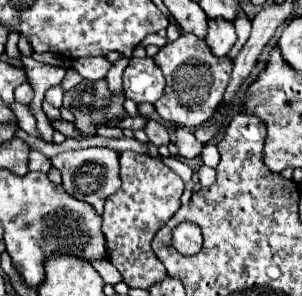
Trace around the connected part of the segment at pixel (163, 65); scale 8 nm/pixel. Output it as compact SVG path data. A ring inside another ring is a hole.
M183 33L177 41L171 41L163 49L159 49L159 53L153 59L163 71L165 81L167 81L165 95L155 103L155 111L159 113L159 117L179 127L189 127L189 129L199 127L201 123L211 119L213 111L223 99L233 63L227 57L217 59L209 51L203 39L197 39L187 33Z

